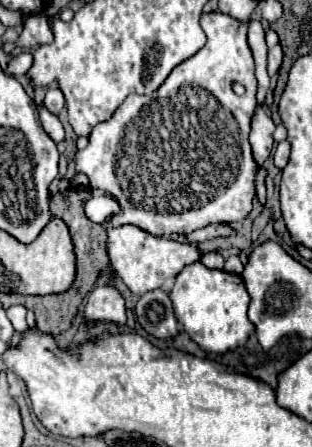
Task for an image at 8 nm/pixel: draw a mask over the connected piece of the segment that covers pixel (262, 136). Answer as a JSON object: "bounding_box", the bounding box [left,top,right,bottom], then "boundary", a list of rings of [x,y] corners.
{"bounding_box":[251,107,275,167],"boundary":[[[263,107],[255,109],[255,115],[251,119],[251,149],[253,149],[253,157],[257,161],[257,165],[261,167],[265,163],[265,159],[271,153],[273,147],[273,131],[275,131],[275,123],[271,121],[269,113]]]}

